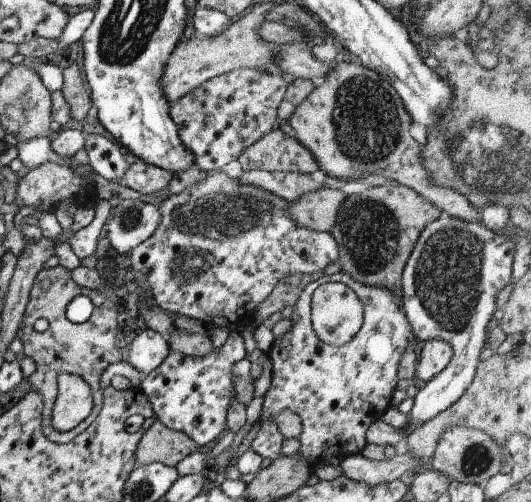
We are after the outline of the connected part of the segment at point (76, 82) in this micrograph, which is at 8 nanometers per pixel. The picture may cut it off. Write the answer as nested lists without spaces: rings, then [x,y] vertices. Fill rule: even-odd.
[[[77,64],[71,65],[63,70],[64,83],[63,93],[65,102],[71,109],[71,117],[77,121],[85,119],[92,107],[92,101],[89,93],[85,88],[86,83],[83,82],[81,69]]]

